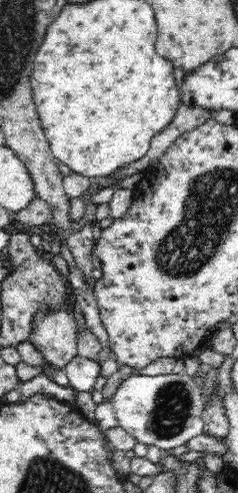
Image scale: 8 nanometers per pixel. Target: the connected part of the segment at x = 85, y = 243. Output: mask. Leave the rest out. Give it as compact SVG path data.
M90 222L84 225L80 231L72 233L67 239L67 245L74 256L77 266L81 270L84 280L87 281L92 289L96 281L91 277L91 272L94 269L92 246L96 240L93 236L93 223Z

